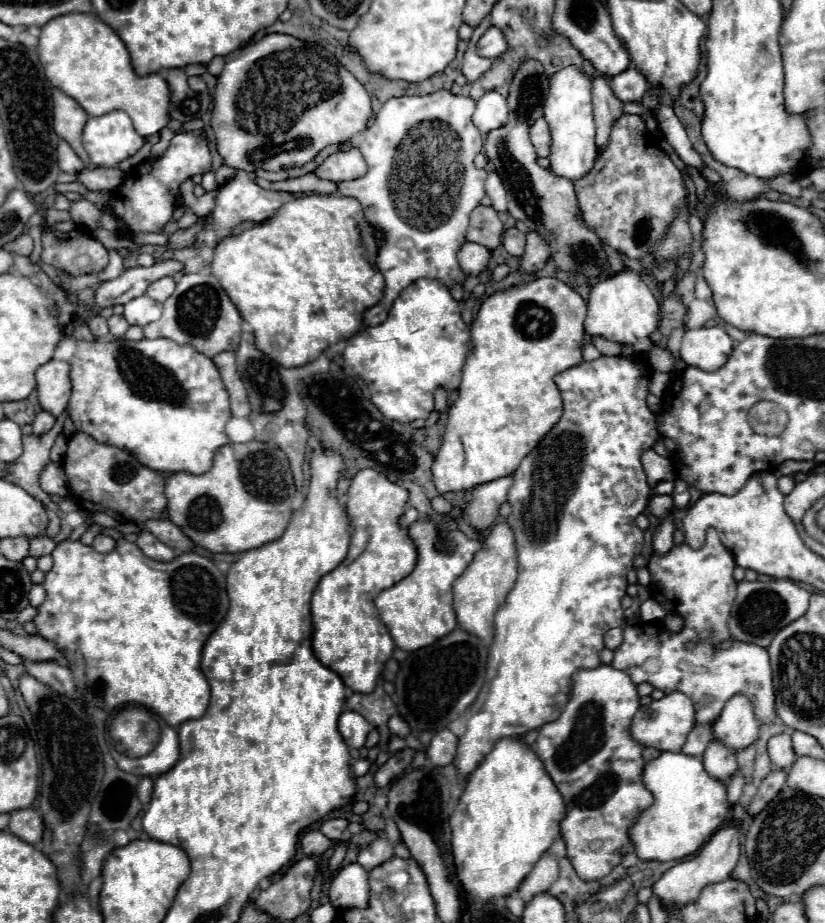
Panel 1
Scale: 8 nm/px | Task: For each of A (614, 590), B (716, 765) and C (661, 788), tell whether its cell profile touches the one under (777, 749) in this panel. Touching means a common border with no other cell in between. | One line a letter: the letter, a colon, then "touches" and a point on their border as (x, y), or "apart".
A: apart
B: apart
C: apart

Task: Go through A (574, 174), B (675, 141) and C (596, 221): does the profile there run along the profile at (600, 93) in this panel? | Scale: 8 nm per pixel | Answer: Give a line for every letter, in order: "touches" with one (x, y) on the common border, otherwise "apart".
A: touches (593, 116)
B: apart
C: touches (610, 130)

